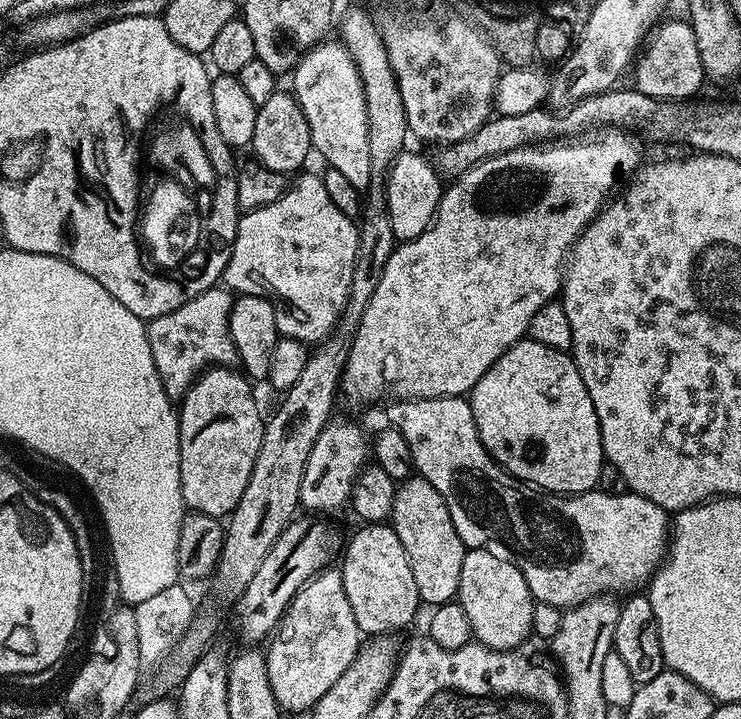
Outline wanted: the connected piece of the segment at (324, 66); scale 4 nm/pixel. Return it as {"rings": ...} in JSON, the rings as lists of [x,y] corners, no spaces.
{"rings":[[[321,42],[291,73],[291,91],[306,114],[315,155],[325,156],[327,167],[338,170],[350,186],[367,189],[371,178],[364,90],[355,64],[341,43]]]}

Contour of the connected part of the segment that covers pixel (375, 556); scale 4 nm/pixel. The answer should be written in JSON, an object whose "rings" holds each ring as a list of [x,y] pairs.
{"rings":[[[368,522],[360,527],[364,528],[353,534],[352,541],[344,552],[344,565],[339,565],[338,568],[346,598],[350,598],[350,610],[354,610],[354,622],[358,622],[361,633],[364,634],[396,634],[392,632],[406,627],[415,618],[416,611],[422,608],[418,582],[414,582],[414,574],[410,570],[410,558],[406,558],[406,550],[402,550],[402,542],[398,542],[398,534],[391,523]]]}

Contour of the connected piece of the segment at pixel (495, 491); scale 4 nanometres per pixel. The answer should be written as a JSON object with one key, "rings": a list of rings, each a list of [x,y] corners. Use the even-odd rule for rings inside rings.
{"rings":[[[439,396],[429,400],[410,400],[397,408],[400,408],[396,412],[397,418],[400,419],[398,427],[402,438],[406,438],[406,442],[410,446],[412,468],[419,475],[424,476],[426,482],[430,482],[430,486],[434,486],[434,490],[438,490],[438,494],[442,494],[442,498],[450,510],[450,518],[454,522],[454,530],[458,530],[458,538],[462,538],[465,549],[488,547],[490,554],[498,554],[498,558],[506,558],[506,562],[514,562],[514,566],[518,566],[518,570],[522,570],[522,574],[526,578],[526,586],[530,586],[530,594],[533,601],[549,604],[550,606],[558,606],[561,610],[567,610],[575,608],[578,604],[591,601],[593,598],[603,597],[600,596],[603,592],[631,593],[633,590],[639,589],[636,588],[639,584],[647,585],[656,575],[658,571],[656,563],[662,558],[664,560],[666,556],[665,509],[659,508],[654,502],[650,502],[646,498],[642,498],[627,490],[620,496],[599,490],[551,496],[543,490],[537,490],[535,487],[525,484],[523,480],[517,480],[503,466],[497,464],[496,459],[484,449],[484,443],[480,440],[480,435],[474,422],[472,405],[464,396]]]}

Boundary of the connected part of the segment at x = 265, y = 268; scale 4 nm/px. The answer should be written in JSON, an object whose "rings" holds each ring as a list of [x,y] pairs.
{"rings":[[[319,175],[299,176],[295,177],[296,185],[293,188],[291,185],[274,202],[245,211],[239,217],[237,236],[222,280],[233,293],[271,300],[282,313],[276,317],[276,326],[285,337],[319,342],[336,325],[344,299],[348,296],[358,254],[358,228],[353,217],[342,214],[342,210],[334,206]]]}

